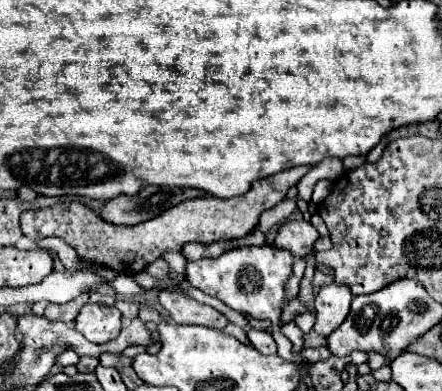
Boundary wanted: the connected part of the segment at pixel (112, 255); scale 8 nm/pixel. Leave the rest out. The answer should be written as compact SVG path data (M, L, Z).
M293 167L281 171L279 175L271 175L267 179L259 179L251 185L245 195L237 195L231 199L215 199L211 195L183 201L171 209L167 209L159 219L151 219L147 223L139 223L139 227L111 227L111 223L103 223L97 213L87 209L81 203L59 203L45 211L27 211L21 217L21 231L31 241L39 241L45 237L61 237L67 245L71 245L83 261L91 261L95 265L109 267L117 273L135 275L143 271L149 263L161 257L165 251L179 251L183 243L215 243L225 239L237 239L249 235L263 211L271 209L297 181L307 173L307 167Z

